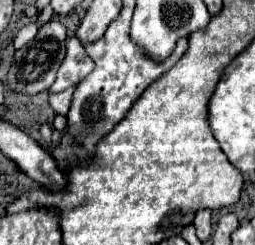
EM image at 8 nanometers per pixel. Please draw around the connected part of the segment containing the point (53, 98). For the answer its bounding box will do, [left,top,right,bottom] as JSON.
[49,86,75,114]

